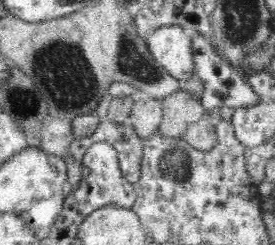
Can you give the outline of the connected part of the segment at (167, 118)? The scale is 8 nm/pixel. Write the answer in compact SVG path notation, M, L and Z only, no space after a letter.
M183 86L176 94L161 100L163 118L158 134L164 138L183 138L190 124L205 117L204 108L200 106L200 98L194 96Z

